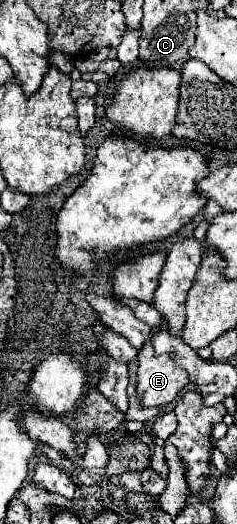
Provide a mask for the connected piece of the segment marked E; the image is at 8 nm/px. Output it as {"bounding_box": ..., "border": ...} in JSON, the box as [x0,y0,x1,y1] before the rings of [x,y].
{"bounding_box":[136,345,188,407],"border":[[[146,345],[138,351],[136,397],[142,407],[168,405],[188,385],[188,373],[174,367],[168,355],[154,355]]]}

